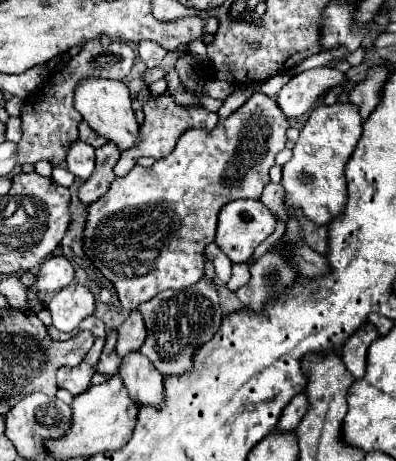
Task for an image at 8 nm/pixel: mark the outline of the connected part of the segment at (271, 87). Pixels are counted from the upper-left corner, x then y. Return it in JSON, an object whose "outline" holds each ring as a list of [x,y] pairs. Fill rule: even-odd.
{"outline":[[[283,72],[283,74],[271,76],[271,78],[261,86],[261,92],[267,94],[267,96],[275,96],[289,80],[291,80],[291,72]]]}

